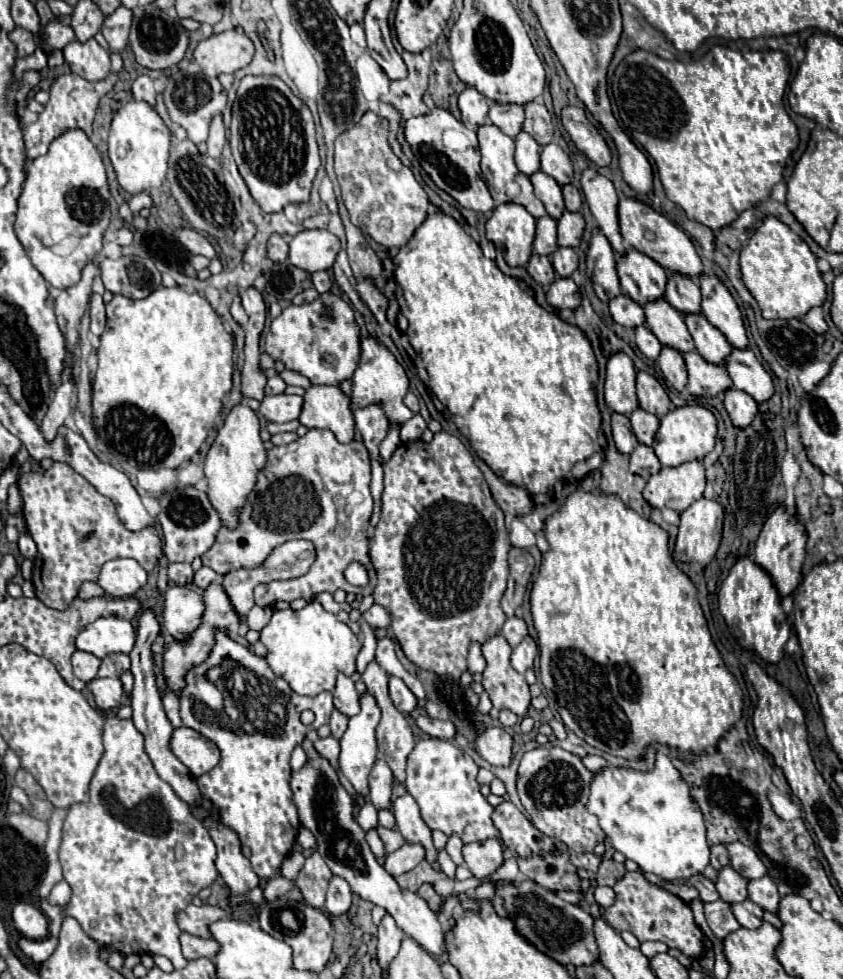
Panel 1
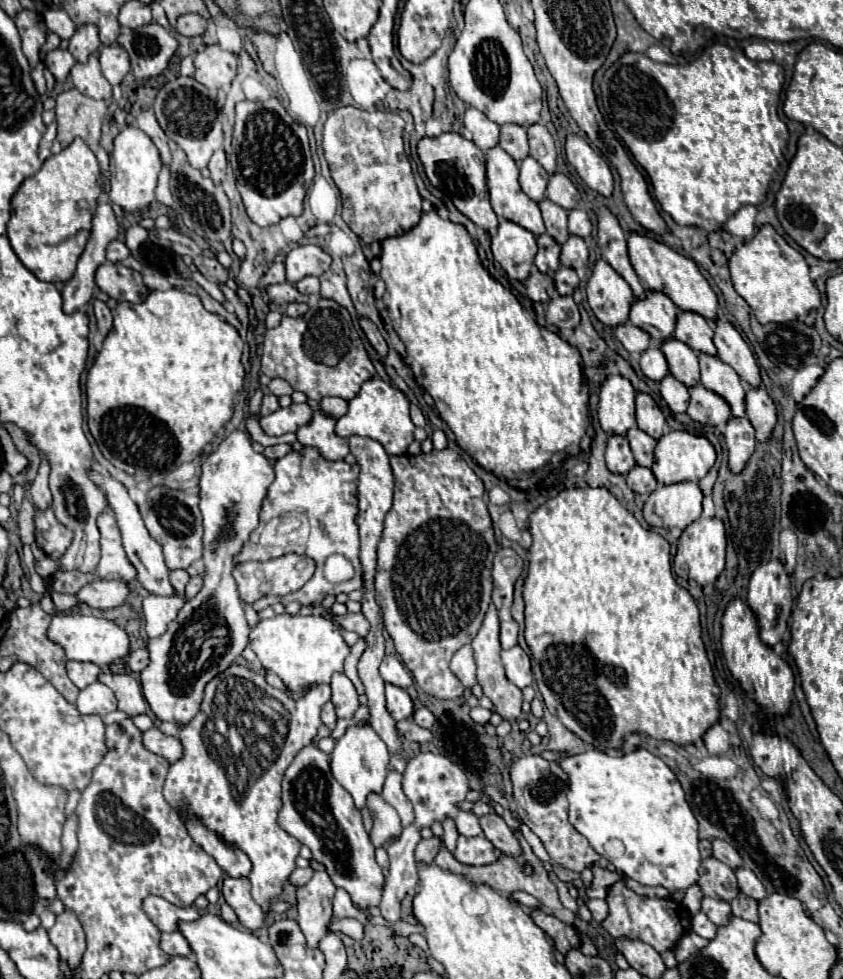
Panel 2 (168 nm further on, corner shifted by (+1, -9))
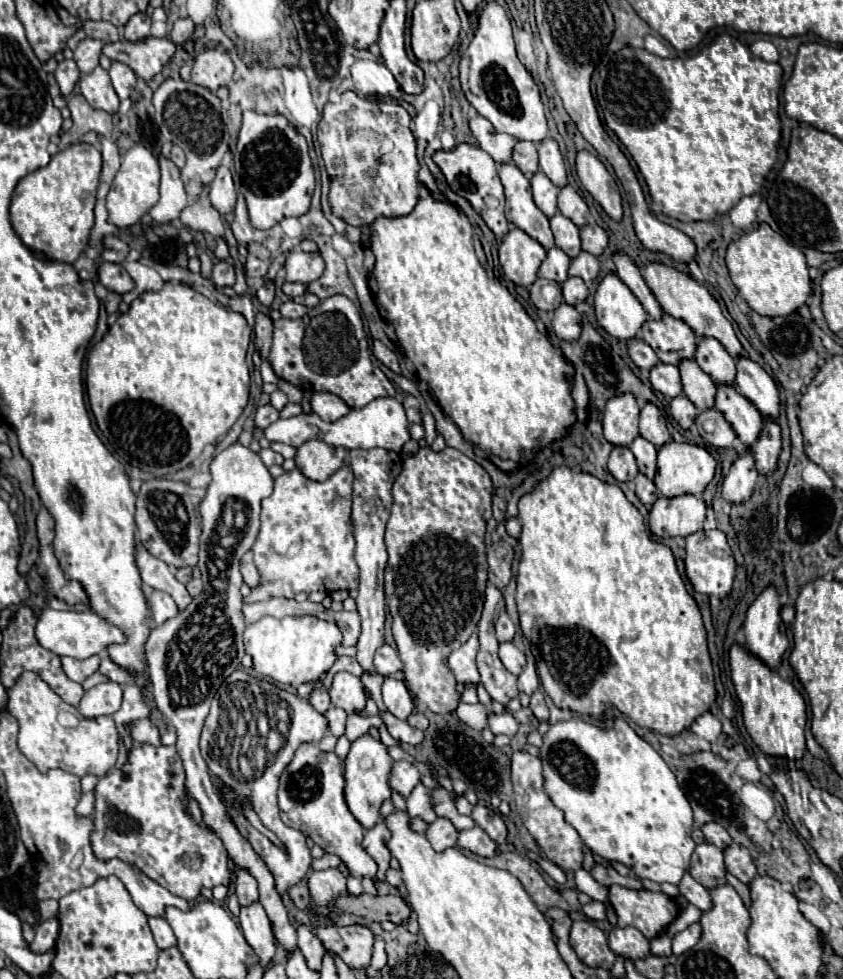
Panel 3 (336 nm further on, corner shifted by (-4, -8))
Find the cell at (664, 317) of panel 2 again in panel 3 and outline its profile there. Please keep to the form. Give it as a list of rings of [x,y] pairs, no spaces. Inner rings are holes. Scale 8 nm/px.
[[[663,314],[659,320],[649,318],[637,336],[655,350],[661,362],[667,364],[679,364],[679,360],[693,358],[695,354],[697,338],[693,330],[683,320],[669,314]]]

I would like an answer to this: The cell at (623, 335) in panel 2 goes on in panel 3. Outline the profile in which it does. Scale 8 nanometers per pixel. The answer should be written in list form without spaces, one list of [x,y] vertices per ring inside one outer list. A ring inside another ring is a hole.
[[[637,336],[627,340],[627,348],[629,348],[631,360],[633,360],[641,370],[649,370],[651,366],[655,366],[655,364],[659,362],[659,358],[655,356],[653,348],[651,348],[647,342],[643,342],[641,338],[637,338]]]

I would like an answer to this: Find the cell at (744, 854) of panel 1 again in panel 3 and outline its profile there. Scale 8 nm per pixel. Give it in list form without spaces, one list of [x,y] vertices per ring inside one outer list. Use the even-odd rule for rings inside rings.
[[[715,822],[705,824],[701,830],[703,830],[707,842],[713,844],[713,846],[717,846],[719,850],[725,850],[729,844],[733,844],[733,840],[731,840],[731,836],[725,832],[725,828],[719,826],[719,824],[715,824]]]

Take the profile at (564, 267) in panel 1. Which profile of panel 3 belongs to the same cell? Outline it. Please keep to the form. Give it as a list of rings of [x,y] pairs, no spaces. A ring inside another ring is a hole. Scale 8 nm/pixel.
[[[569,276],[561,284],[561,288],[563,288],[563,298],[565,298],[567,304],[573,304],[575,306],[575,304],[579,304],[579,302],[583,302],[587,298],[587,286],[577,276]]]

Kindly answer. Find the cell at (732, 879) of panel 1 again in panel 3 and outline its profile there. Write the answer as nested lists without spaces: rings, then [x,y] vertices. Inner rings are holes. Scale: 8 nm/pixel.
[[[699,844],[695,848],[689,872],[699,884],[703,884],[709,890],[727,884],[727,868],[723,852],[711,844]]]

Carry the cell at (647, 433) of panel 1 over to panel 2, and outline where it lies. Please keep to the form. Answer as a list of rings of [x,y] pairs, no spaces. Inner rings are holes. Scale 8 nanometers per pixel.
[[[632,427],[628,433],[626,433],[626,439],[630,443],[630,449],[634,453],[634,459],[638,465],[642,467],[652,467],[654,463],[654,447],[656,447],[656,441],[646,435],[644,431],[640,431],[638,427]]]

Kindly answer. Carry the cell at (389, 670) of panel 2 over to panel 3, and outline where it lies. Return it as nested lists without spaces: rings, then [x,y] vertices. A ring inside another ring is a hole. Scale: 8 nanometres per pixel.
[[[383,646],[383,648],[379,648],[379,652],[375,654],[375,668],[377,668],[377,672],[381,674],[381,676],[391,676],[391,674],[395,674],[395,672],[401,672],[403,670],[403,662],[401,662],[401,658],[399,658],[399,654],[391,648],[391,646]]]

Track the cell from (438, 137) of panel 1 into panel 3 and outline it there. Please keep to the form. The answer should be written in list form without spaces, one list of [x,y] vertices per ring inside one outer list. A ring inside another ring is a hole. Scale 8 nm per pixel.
[[[457,144],[453,150],[437,150],[433,154],[433,162],[441,168],[449,188],[459,194],[461,198],[465,198],[473,210],[485,220],[485,224],[493,230],[493,234],[497,238],[503,238],[507,234],[507,218],[503,214],[503,204],[505,204],[505,196],[503,196],[503,186],[501,186],[501,180],[497,176],[497,164],[495,160],[485,152],[481,150],[479,146],[473,146],[473,144]]]

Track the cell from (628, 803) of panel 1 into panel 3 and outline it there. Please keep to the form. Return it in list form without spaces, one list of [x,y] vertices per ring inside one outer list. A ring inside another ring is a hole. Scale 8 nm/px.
[[[583,720],[557,722],[549,726],[547,734],[543,736],[541,760],[547,794],[551,796],[553,804],[563,810],[565,820],[579,832],[585,846],[605,860],[625,864],[637,878],[669,884],[681,882],[681,878],[689,872],[691,854],[695,850],[695,842],[691,838],[691,804],[687,802],[667,762],[649,742],[637,736],[627,722],[615,720],[613,726],[597,726]]]

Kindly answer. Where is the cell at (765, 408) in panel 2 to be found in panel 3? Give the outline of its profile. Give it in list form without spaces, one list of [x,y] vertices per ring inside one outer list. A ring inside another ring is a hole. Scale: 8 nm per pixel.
[[[765,418],[763,430],[753,444],[753,452],[759,474],[771,474],[777,468],[777,458],[781,452],[781,428],[775,420]]]

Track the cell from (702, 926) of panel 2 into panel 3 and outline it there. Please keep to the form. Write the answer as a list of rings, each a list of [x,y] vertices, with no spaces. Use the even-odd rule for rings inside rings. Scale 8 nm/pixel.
[[[691,924],[687,930],[679,932],[675,938],[673,938],[673,954],[679,956],[683,954],[685,950],[689,950],[691,946],[695,946],[701,938],[701,926],[699,924]]]

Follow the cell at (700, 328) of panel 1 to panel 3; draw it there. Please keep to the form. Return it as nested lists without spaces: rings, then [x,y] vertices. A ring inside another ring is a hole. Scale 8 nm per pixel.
[[[717,384],[715,408],[727,416],[727,422],[735,428],[745,446],[751,446],[757,440],[759,428],[763,426],[763,416],[733,384]]]

